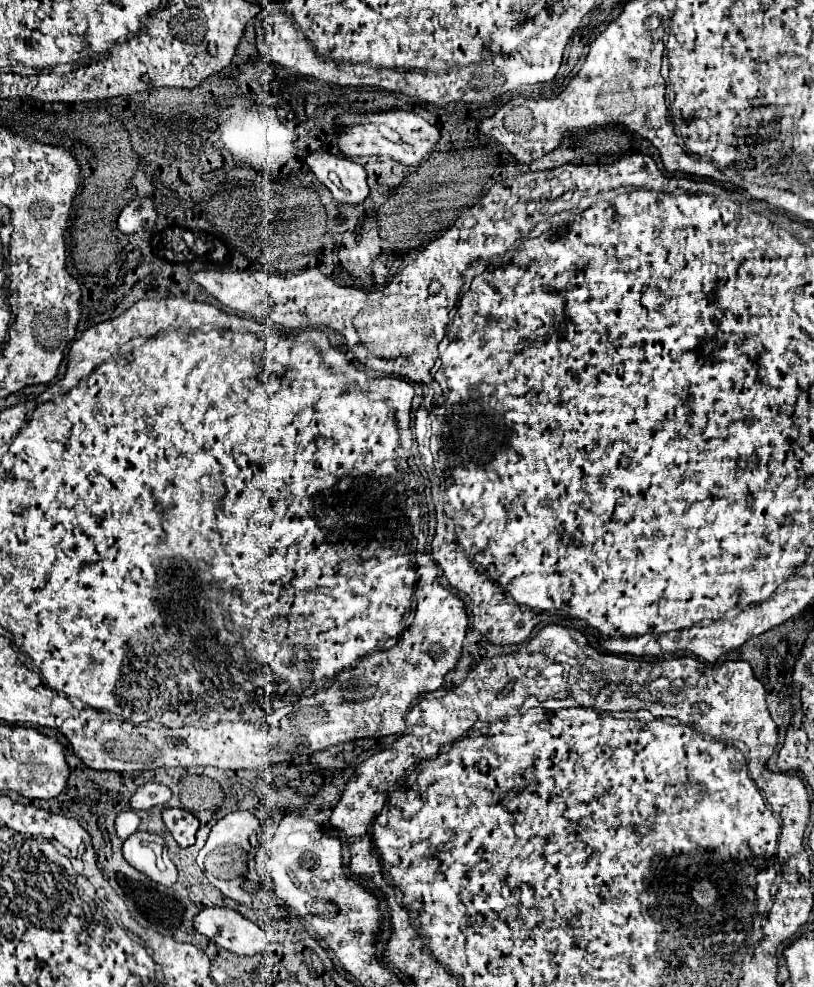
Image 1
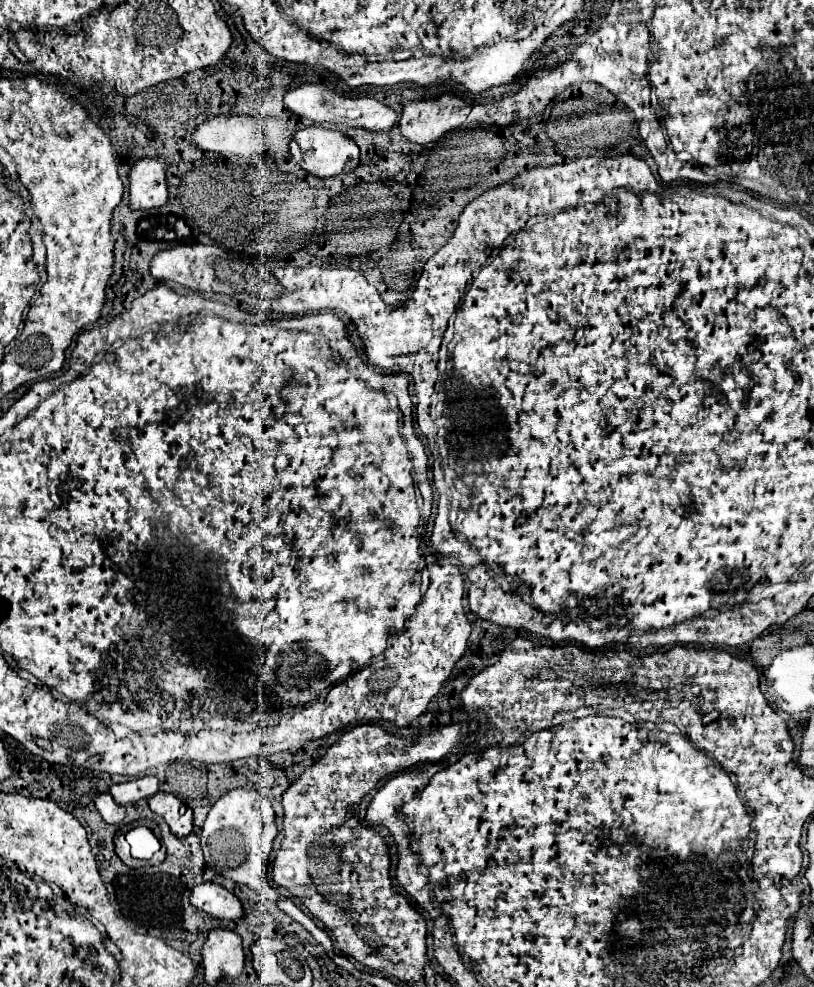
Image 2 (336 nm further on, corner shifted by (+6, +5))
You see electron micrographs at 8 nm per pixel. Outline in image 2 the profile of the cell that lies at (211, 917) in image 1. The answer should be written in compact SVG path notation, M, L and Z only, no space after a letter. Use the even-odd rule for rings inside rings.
M200 883L192 889L190 903L218 919L236 921L242 917L242 905L236 895L216 883Z

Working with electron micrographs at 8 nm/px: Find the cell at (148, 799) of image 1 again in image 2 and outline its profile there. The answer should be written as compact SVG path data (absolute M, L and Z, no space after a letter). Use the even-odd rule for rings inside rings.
M140 777L140 779L132 779L132 781L118 783L118 785L110 787L110 795L120 805L148 799L154 793L158 793L158 779L156 777Z

